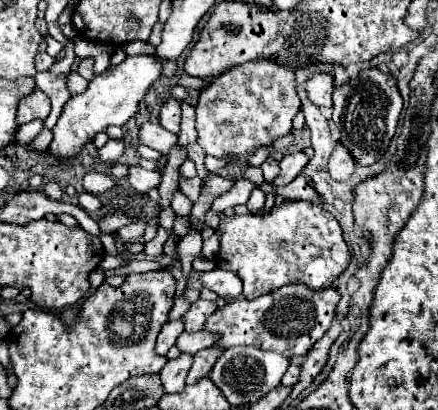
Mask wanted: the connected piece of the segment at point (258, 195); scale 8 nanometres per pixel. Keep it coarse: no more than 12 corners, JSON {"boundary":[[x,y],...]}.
{"boundary":[[254,189],[246,207],[258,213],[264,207],[264,193]]}

